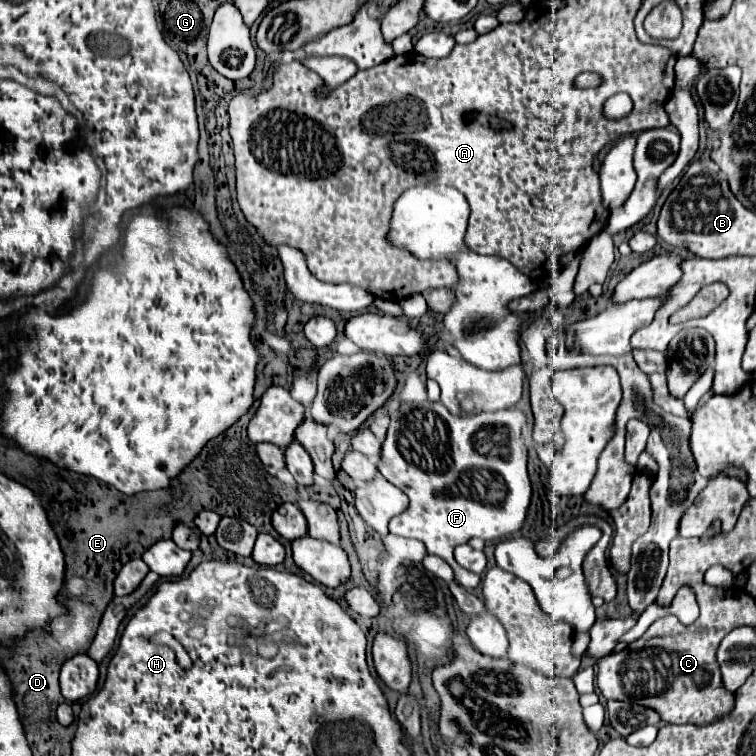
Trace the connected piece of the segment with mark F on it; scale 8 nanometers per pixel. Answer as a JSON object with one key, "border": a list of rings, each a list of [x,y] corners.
{"border":[[[401,402],[399,410],[391,412],[391,424],[383,442],[381,460],[377,464],[379,472],[383,472],[389,482],[393,482],[409,496],[407,510],[389,522],[389,532],[423,542],[429,554],[441,556],[453,568],[457,584],[475,590],[481,578],[455,562],[453,548],[457,544],[465,544],[473,536],[493,540],[517,532],[523,526],[531,502],[531,482],[527,476],[527,446],[521,436],[521,430],[527,424],[527,416],[519,408],[481,412],[471,416],[453,416],[441,402],[421,402],[415,408],[421,412],[409,412],[411,404]]]}

